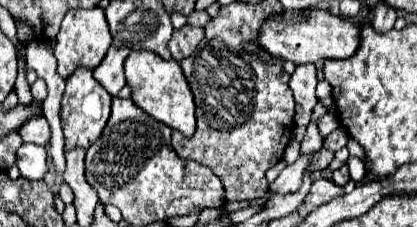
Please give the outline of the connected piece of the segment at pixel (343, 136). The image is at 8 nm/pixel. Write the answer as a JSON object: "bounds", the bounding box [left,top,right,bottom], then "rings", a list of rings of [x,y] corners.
{"bounds":[324,128,348,152],"rings":[[[342,128],[334,130],[332,134],[328,134],[328,136],[324,138],[324,146],[330,148],[330,150],[334,150],[334,152],[340,150],[340,148],[344,148],[346,142],[348,142],[348,134],[346,134]]]}

